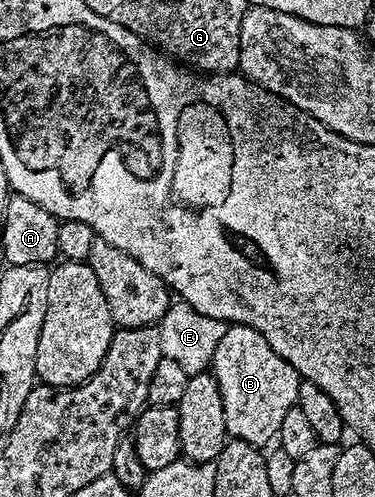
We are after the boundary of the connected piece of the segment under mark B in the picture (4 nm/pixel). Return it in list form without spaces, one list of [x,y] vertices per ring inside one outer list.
[[[228,325],[218,341],[210,360],[210,374],[218,381],[218,389],[222,397],[222,409],[226,413],[226,429],[232,439],[241,439],[252,444],[253,447],[263,448],[263,443],[268,443],[277,438],[282,425],[282,417],[291,407],[296,406],[298,389],[301,385],[300,374],[278,353],[274,353],[272,346],[252,327],[241,327],[239,325]]]

